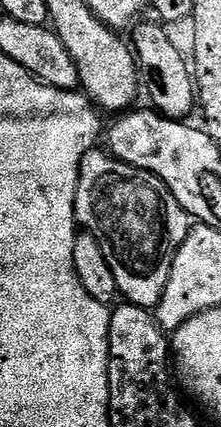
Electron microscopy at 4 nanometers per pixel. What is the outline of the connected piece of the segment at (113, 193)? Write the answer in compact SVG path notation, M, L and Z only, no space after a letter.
M110 151L86 152L81 162L75 219L82 231L101 242L105 262L117 278L120 297L138 308L153 310L165 294L173 258L185 242L193 217L173 198L171 191L152 172L121 162Z

